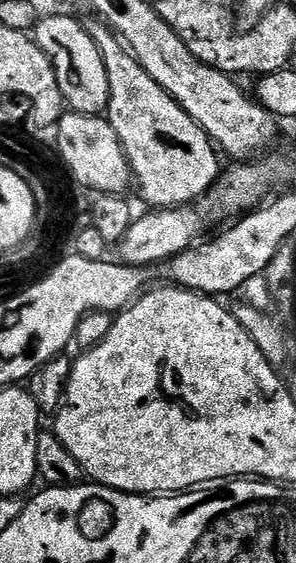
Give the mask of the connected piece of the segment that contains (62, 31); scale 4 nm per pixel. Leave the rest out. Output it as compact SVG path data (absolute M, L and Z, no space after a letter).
M44 16L36 23L33 36L55 67L64 102L77 113L102 114L111 98L111 91L109 75L99 50L100 42L94 41L90 31L71 17Z

